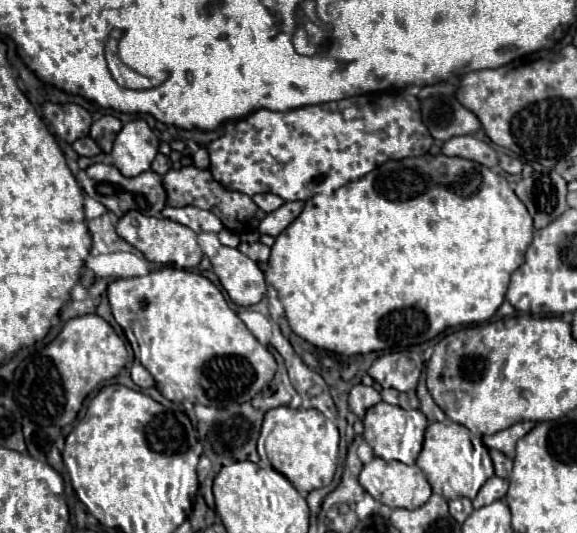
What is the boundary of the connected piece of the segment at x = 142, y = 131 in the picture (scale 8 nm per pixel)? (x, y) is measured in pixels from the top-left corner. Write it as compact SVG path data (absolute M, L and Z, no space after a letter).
M132 120L116 136L110 158L124 176L138 176L150 170L159 145L159 139L144 120Z

